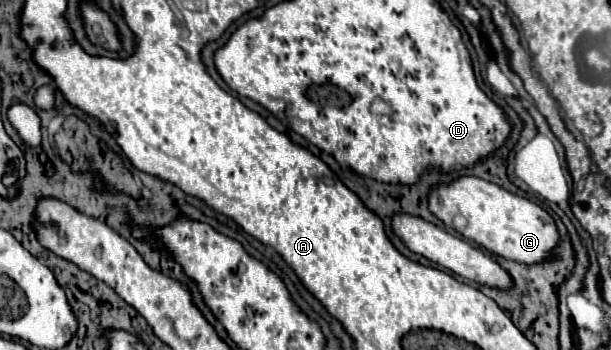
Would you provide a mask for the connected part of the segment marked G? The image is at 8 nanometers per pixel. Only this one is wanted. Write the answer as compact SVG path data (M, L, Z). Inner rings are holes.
M460 177L450 185L442 185L430 193L430 211L450 229L458 231L468 241L474 241L476 245L484 247L486 251L500 255L510 261L518 263L544 263L546 259L552 259L552 251L558 247L560 233L556 229L554 219L536 203L532 203L526 197L518 197L494 183L488 183L480 177Z

